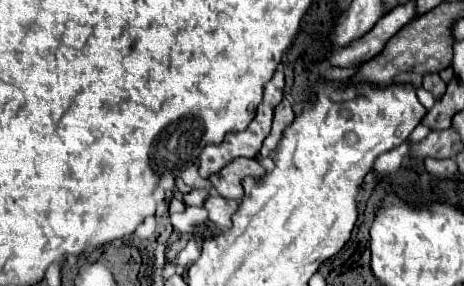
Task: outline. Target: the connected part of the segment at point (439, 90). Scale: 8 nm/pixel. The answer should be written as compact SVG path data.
M425 74L423 76L423 88L429 90L429 92L433 92L435 98L441 98L445 94L445 84L439 78L439 74Z

